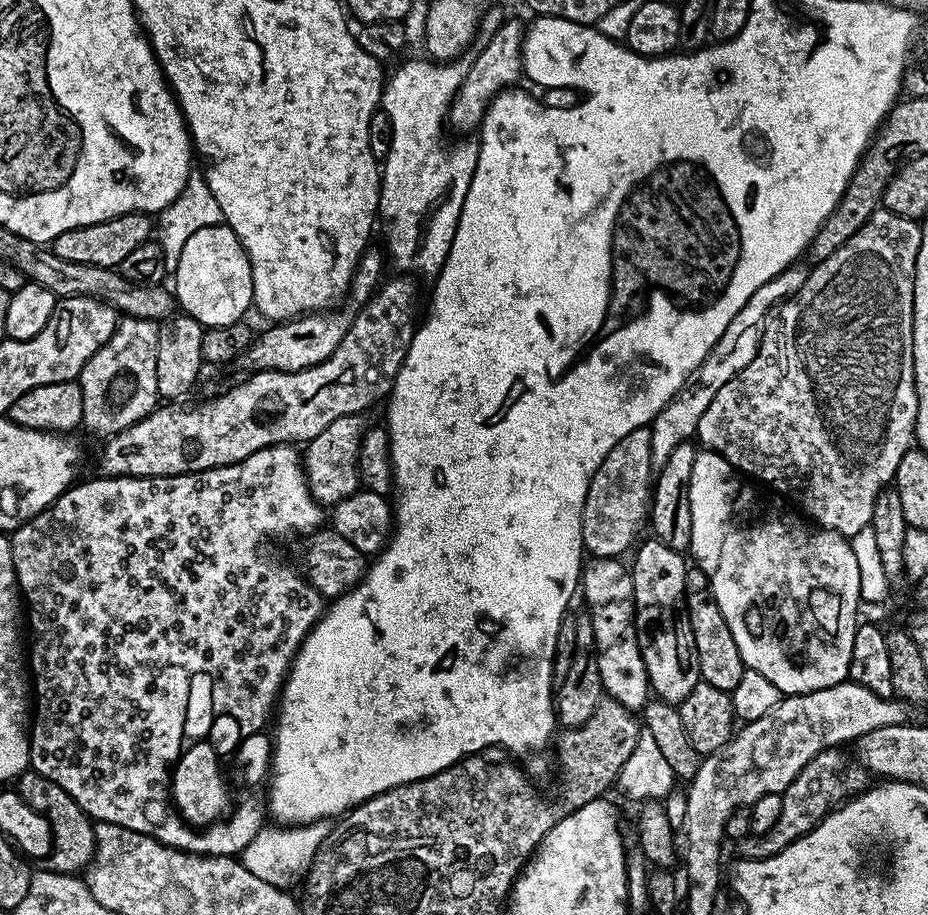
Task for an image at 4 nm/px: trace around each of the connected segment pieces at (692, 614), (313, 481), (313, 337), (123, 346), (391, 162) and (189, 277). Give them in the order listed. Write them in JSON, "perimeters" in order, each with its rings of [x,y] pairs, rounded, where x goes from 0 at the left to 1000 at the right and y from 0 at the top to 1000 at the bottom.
{"perimeters":[[[[746,619],[738,624],[737,662],[741,666],[741,686],[746,690],[744,704],[752,715],[755,744],[788,758],[795,745],[800,745],[800,737],[804,731],[800,715],[795,715],[791,693],[787,693],[787,684],[782,684],[782,675],[778,675],[778,667],[774,667],[765,636],[755,621]]],[[[388,452],[360,457],[360,461],[356,461],[347,474],[327,486],[328,521],[334,540],[346,553],[360,553],[389,537],[388,484],[394,471],[392,458]]],[[[393,274],[388,285],[384,287],[379,307],[375,309],[373,327],[365,334],[358,334],[344,341],[330,341],[316,350],[303,350],[289,356],[281,367],[279,364],[261,390],[261,398],[267,401],[266,405],[268,408],[286,404],[320,407],[351,396],[351,391],[356,391],[356,387],[360,387],[360,383],[364,383],[364,378],[373,369],[384,342],[411,314],[409,301],[414,297],[414,289],[416,293],[416,280],[413,274],[401,274]]],[[[143,345],[130,349],[126,353],[123,365],[102,387],[93,396],[87,404],[84,419],[88,426],[88,457],[89,467],[105,472],[108,479],[126,477],[131,470],[136,470],[141,463],[148,463],[153,457],[157,457],[170,445],[170,404],[168,392],[170,391],[170,365],[172,364],[169,351],[150,350]]],[[[457,64],[456,70],[435,70],[427,79],[427,87],[419,86],[412,102],[412,120],[420,129],[422,154],[418,169],[412,175],[409,195],[409,225],[407,236],[418,244],[418,271],[416,280],[431,299],[443,299],[445,303],[474,301],[476,291],[485,278],[489,256],[502,221],[502,208],[506,208],[515,157],[504,151],[501,157],[491,157],[488,162],[478,162],[478,144],[483,118],[496,97],[496,87],[487,87],[487,72]]],[[[245,245],[218,247],[210,256],[205,256],[200,269],[196,269],[196,282],[188,298],[190,331],[197,344],[208,345],[221,358],[248,356],[266,346],[272,331],[272,296],[269,282],[261,264]]]]}

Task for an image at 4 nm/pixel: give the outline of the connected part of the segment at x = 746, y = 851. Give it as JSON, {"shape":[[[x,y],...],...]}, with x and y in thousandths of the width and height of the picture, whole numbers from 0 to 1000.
{"shape":[[[892,817],[883,822],[869,837],[864,837],[862,848],[851,855],[851,859],[844,866],[843,890],[838,890],[838,898],[830,903],[830,907],[818,911],[807,911],[792,919],[793,936],[803,940],[820,940],[830,938],[861,914],[866,914],[883,896],[888,895],[892,889],[904,883],[920,870],[926,870],[938,857],[938,845],[921,825],[912,823],[905,817]]]}

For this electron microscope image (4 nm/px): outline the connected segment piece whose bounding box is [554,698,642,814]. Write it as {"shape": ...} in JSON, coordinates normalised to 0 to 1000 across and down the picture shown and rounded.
{"shape":[[[652,763],[647,766],[644,776],[640,776],[636,789],[626,796],[610,796],[602,801],[603,819],[598,819],[597,826],[602,838],[603,835],[608,838],[608,862],[603,870],[608,873],[609,889],[615,890],[638,874],[648,873],[651,864],[667,854],[670,837],[675,837],[675,828],[679,828],[692,799],[691,788],[681,783],[684,783],[682,775]]]}

